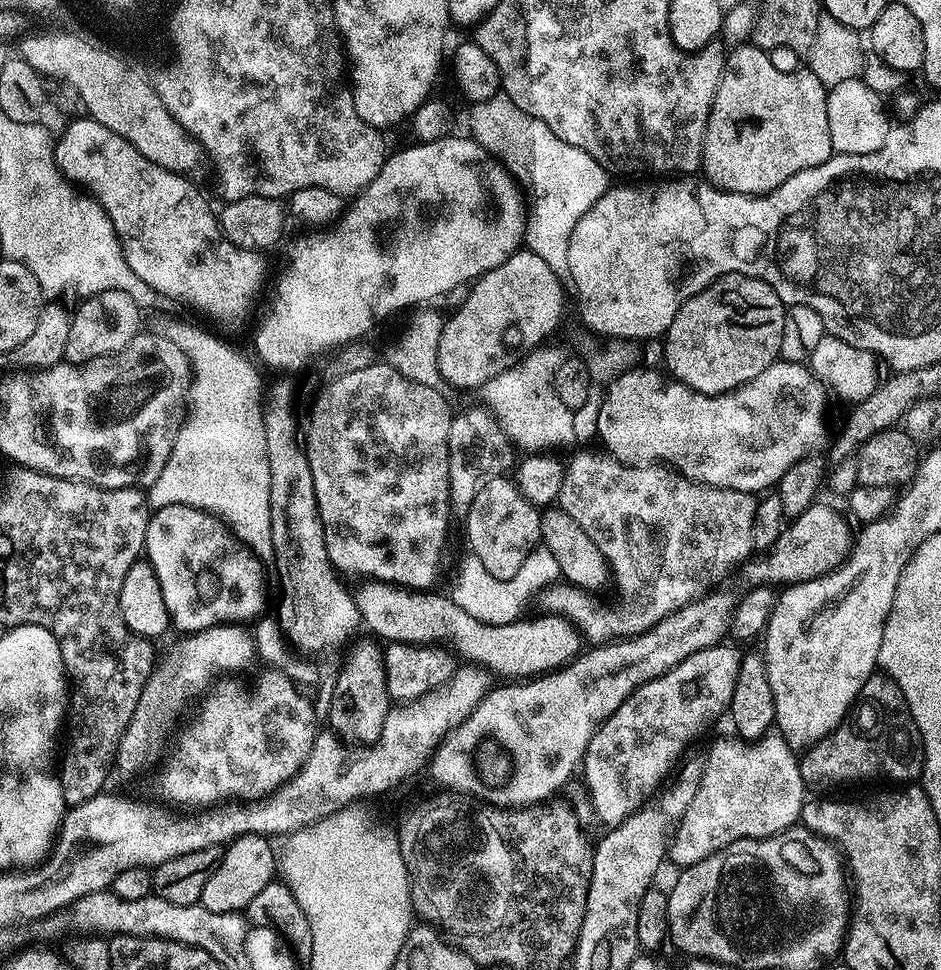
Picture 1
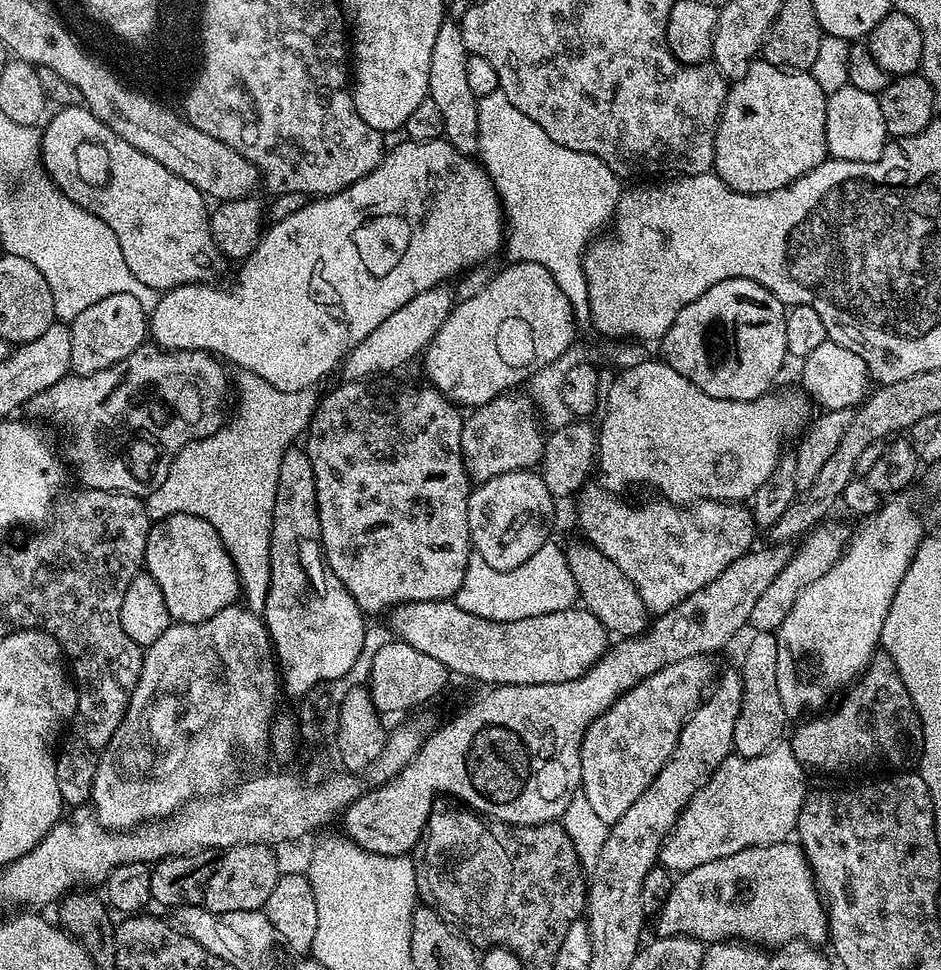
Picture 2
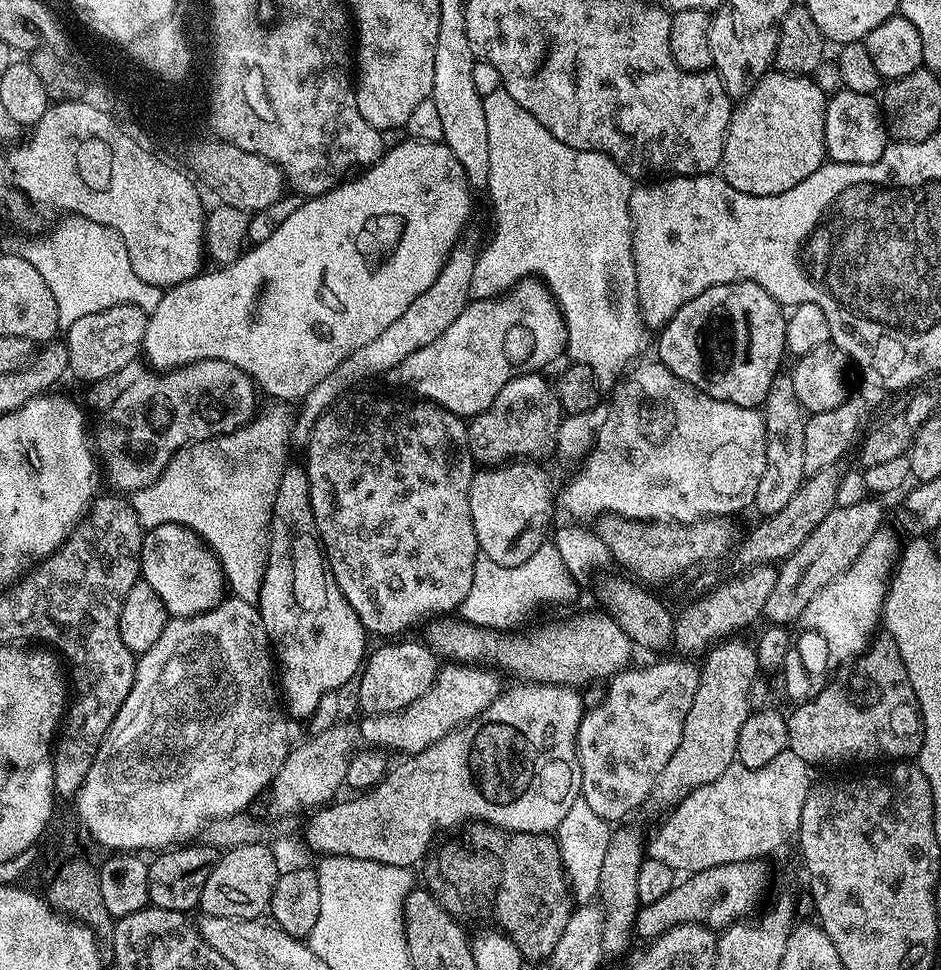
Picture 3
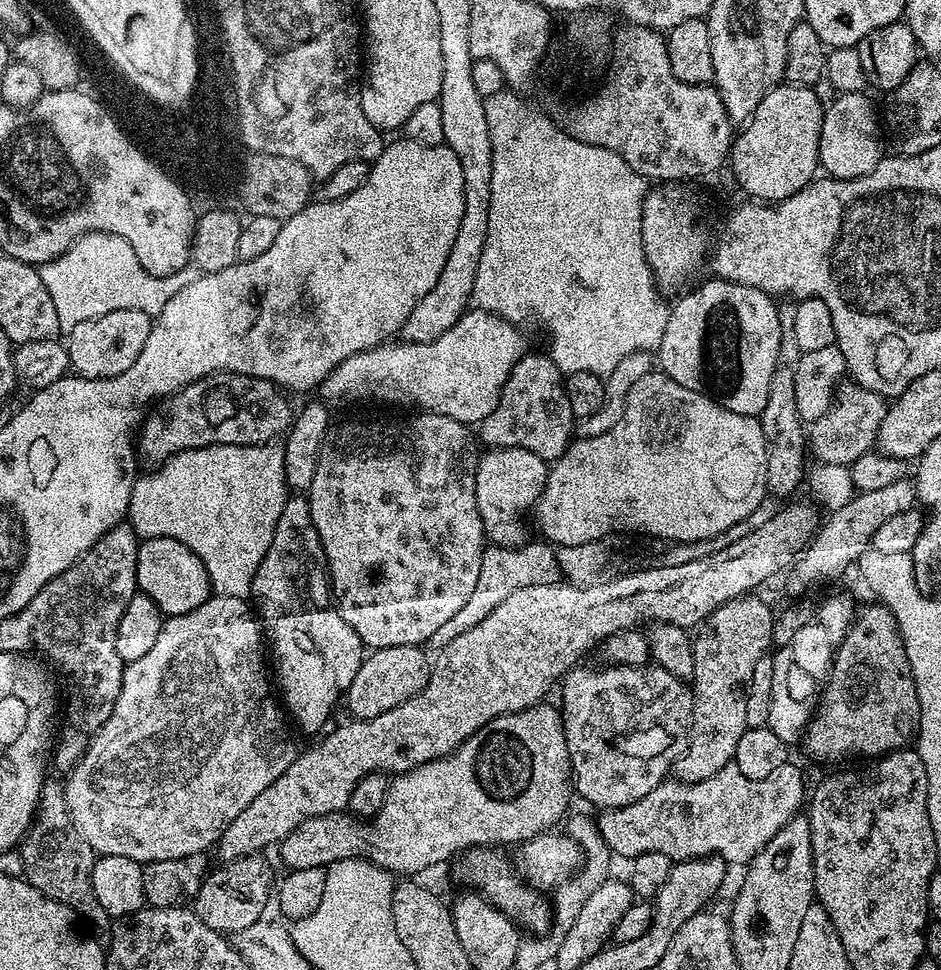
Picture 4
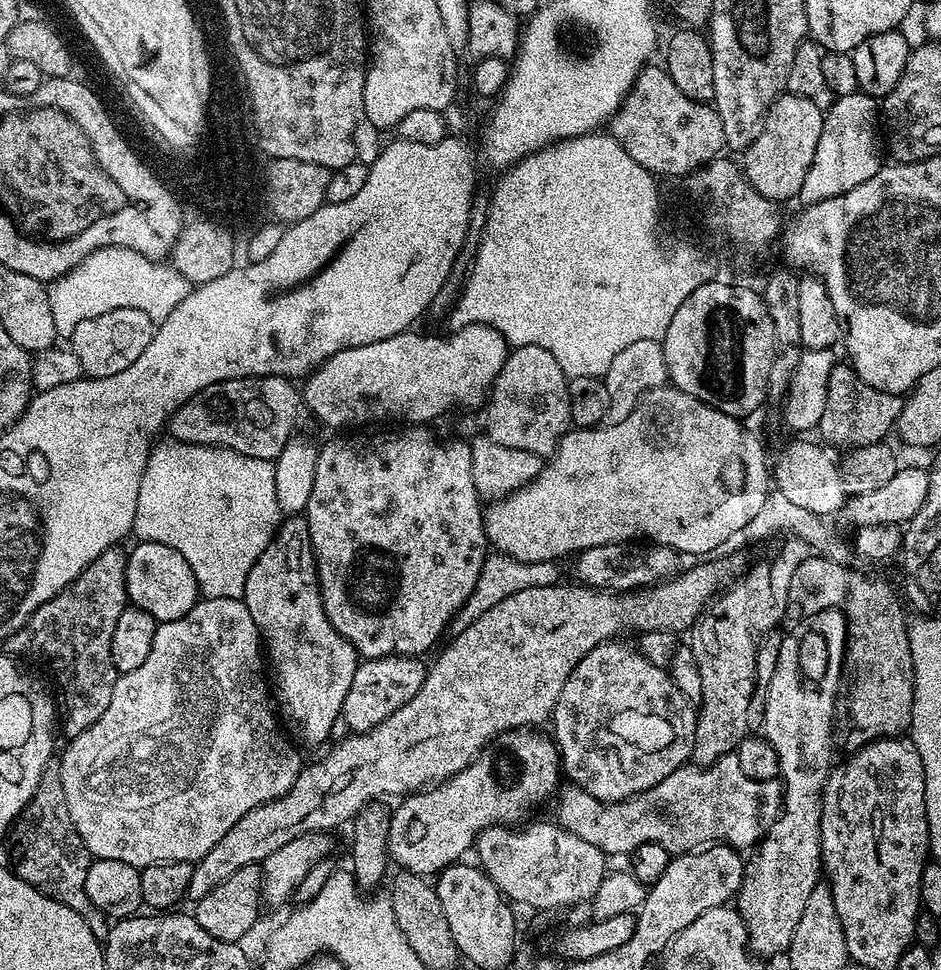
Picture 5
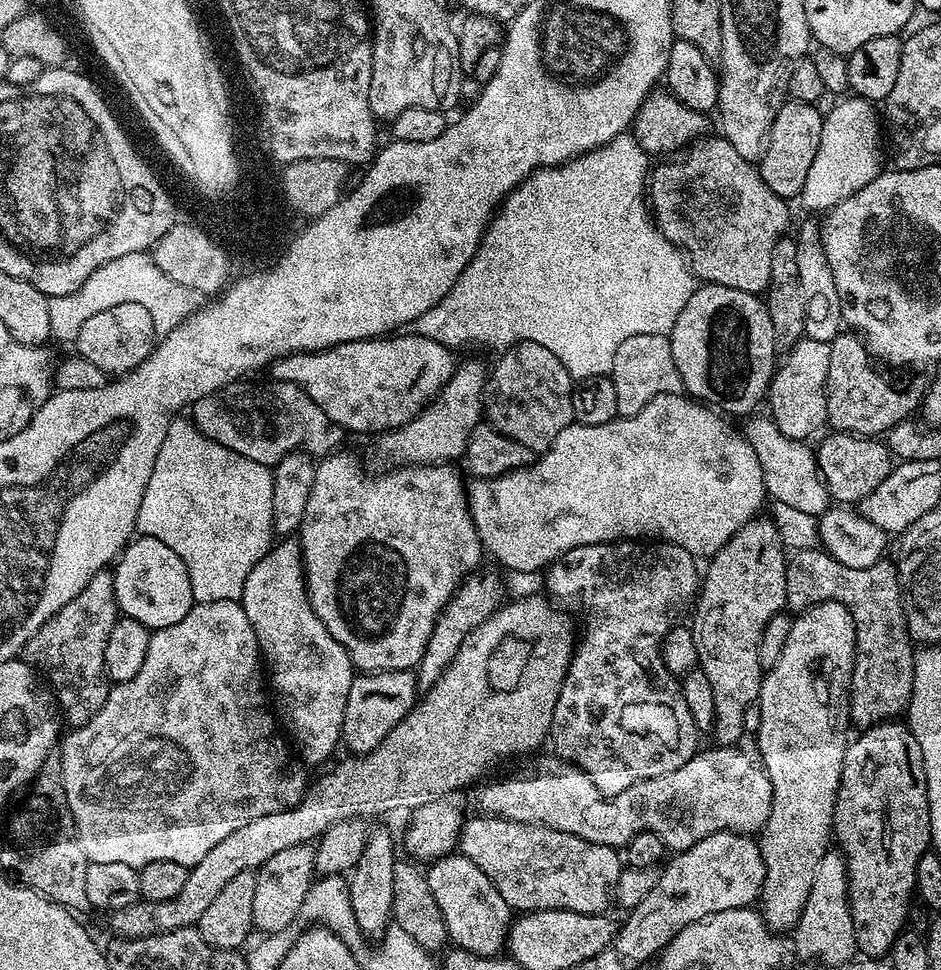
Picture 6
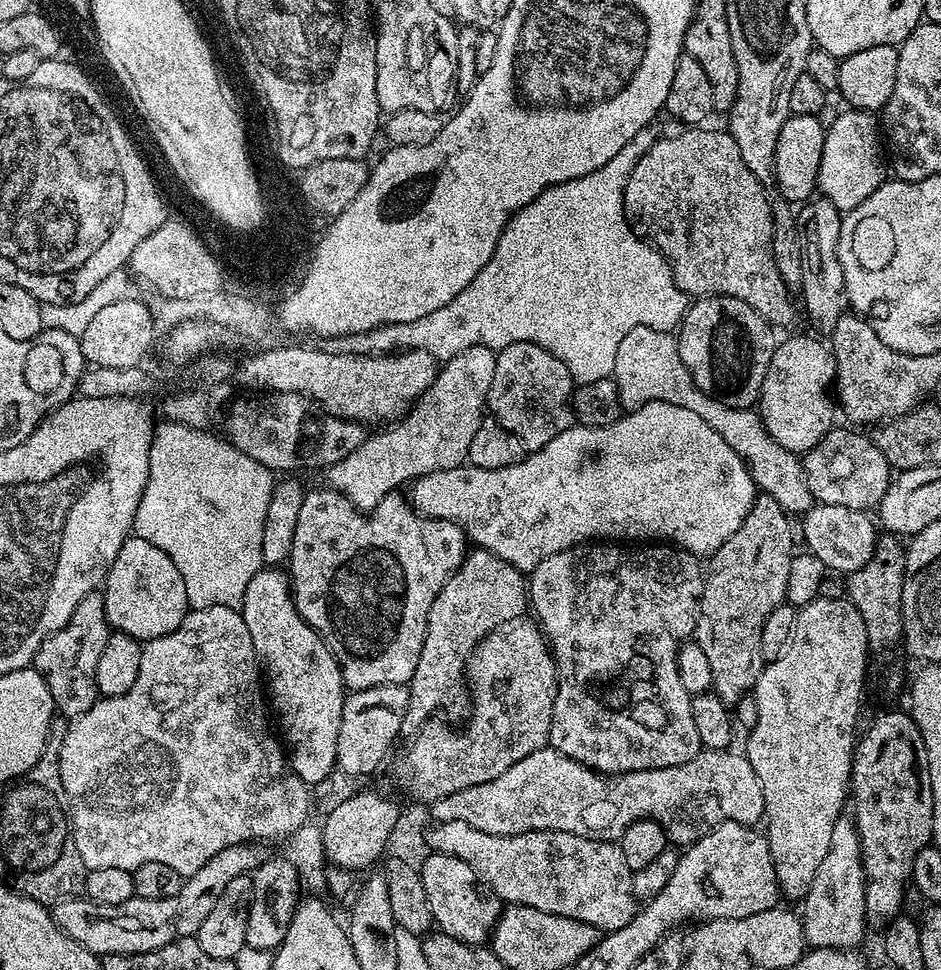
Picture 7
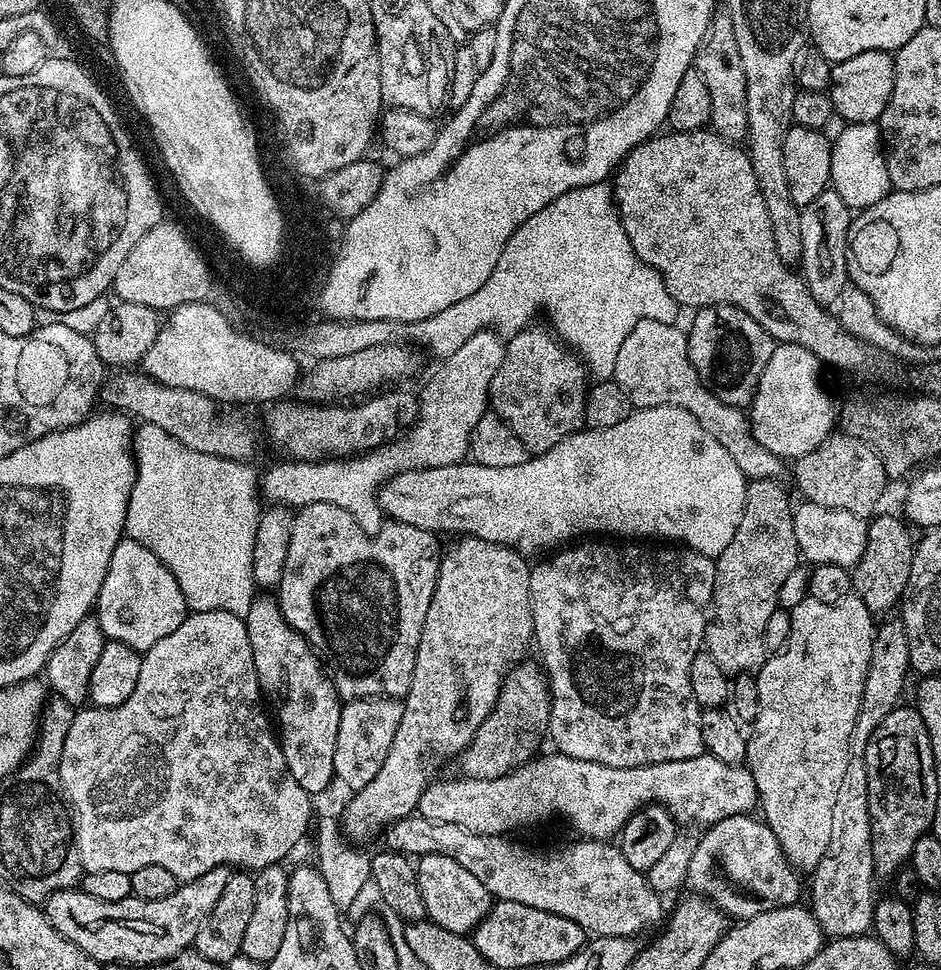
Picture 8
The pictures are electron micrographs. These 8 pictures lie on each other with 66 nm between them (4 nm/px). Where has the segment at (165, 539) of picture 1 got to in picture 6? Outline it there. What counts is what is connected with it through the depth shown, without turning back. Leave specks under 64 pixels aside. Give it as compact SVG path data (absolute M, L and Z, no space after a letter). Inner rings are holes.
M137 535L115 561L112 577L119 615L134 618L149 630L174 626L174 622L182 622L190 614L194 601L186 562L158 538Z

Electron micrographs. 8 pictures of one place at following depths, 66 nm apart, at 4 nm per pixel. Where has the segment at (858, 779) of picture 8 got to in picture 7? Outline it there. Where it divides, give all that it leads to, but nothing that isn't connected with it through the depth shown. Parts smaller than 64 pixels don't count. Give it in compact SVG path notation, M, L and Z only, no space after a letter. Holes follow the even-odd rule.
M841 818L834 826L834 834L830 834L830 846L818 866L818 874L814 874L814 882L810 882L810 890L802 901L802 919L804 922L804 938L809 949L813 948L847 948L859 949L864 940L864 924L869 923L864 897L864 863L860 849L860 835L856 833L856 825L851 819Z

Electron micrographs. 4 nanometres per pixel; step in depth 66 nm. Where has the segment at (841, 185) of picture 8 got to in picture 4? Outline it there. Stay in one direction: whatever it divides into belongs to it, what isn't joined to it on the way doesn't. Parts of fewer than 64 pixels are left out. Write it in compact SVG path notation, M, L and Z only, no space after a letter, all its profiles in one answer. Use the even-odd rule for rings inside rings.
M842 92L837 95L831 104L824 110L824 121L822 122L822 134L820 135L820 163L829 177L834 180L853 180L859 176L865 176L882 159L880 152L880 132L882 136L882 124L878 119L878 108L867 100L864 92Z

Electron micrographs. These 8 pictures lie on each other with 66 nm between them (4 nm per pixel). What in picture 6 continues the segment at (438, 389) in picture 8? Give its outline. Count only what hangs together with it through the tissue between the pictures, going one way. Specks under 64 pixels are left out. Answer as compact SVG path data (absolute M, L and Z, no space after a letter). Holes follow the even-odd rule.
M461 363L456 373L442 386L440 393L408 424L377 435L376 456L384 466L447 464L463 457L473 430L482 423L482 397L486 368L480 364Z

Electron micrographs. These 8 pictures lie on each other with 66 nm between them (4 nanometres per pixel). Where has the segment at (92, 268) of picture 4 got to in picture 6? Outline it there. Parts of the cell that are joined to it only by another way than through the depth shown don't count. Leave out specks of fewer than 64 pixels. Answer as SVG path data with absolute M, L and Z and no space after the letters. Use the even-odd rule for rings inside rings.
M148 252L122 254L122 258L114 258L94 270L94 274L86 278L81 288L73 288L70 294L49 299L52 340L75 342L78 330L82 330L82 322L87 322L101 310L110 310L110 306L123 306L125 302L138 302L138 306L144 307L154 322L157 337L163 338L167 332L187 320L189 314L200 309L205 300L205 293L195 292L174 282L174 278L165 274Z

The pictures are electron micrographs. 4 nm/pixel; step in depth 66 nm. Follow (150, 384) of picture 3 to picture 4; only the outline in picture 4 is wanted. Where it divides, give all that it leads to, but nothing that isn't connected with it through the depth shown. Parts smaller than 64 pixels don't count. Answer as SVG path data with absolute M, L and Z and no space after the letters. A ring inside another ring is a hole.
M215 372L203 376L201 380L179 388L173 396L165 396L145 415L138 429L139 455L152 463L149 465L159 466L169 456L185 452L187 448L205 448L211 444L267 444L275 441L287 433L294 419L294 408L288 405L287 398L275 384L262 378L237 372Z

